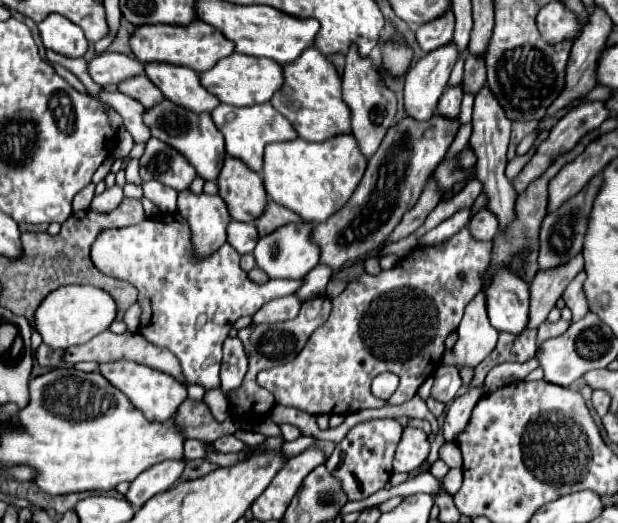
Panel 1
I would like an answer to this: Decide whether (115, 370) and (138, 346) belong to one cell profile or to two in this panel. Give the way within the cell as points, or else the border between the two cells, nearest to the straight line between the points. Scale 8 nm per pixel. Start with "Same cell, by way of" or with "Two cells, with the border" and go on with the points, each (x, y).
Two cells, with the border (99, 364), (126, 358), (130, 361), (153, 367), (158, 371), (163, 371), (180, 381), (182, 385), (187, 386)

